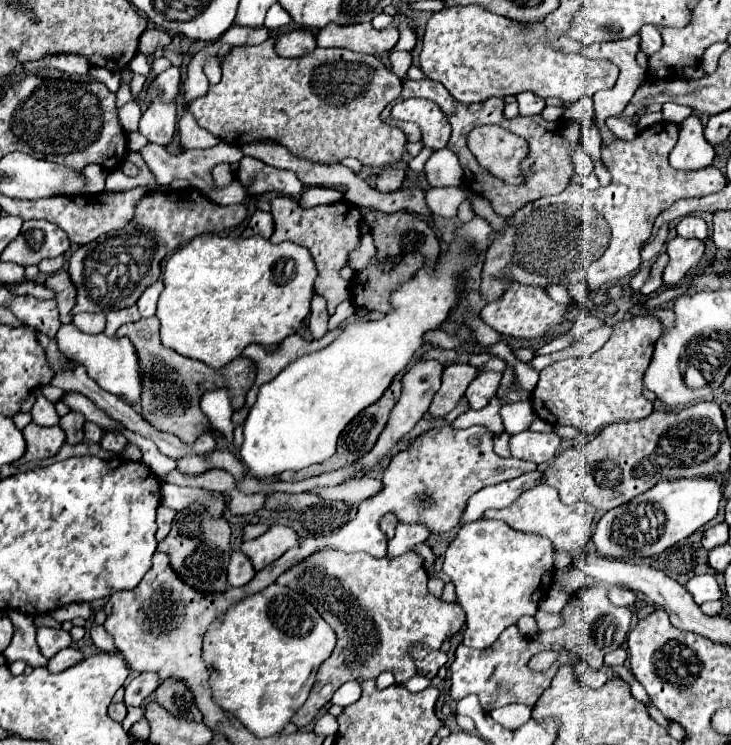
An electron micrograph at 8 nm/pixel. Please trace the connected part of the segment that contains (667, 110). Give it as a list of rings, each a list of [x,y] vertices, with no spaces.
[[[667,102],[663,104],[663,120],[665,122],[673,122],[673,124],[681,124],[687,116],[691,116],[693,112],[689,110],[689,106],[679,106],[679,104],[673,104],[673,102]]]

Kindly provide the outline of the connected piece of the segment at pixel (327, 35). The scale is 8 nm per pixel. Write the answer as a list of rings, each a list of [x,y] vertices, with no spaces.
[[[395,20],[383,28],[375,30],[371,24],[351,24],[351,26],[339,26],[339,24],[327,24],[323,30],[317,30],[317,46],[321,48],[347,48],[353,52],[365,52],[365,54],[387,54],[399,40],[397,24]]]

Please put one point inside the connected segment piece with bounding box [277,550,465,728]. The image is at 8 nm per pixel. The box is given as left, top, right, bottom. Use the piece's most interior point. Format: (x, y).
(379, 608)

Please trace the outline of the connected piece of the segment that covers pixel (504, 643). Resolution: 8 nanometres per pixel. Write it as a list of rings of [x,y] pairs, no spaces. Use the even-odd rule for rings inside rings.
[[[517,624],[503,630],[501,636],[495,640],[495,644],[485,650],[473,650],[459,644],[455,652],[455,662],[451,664],[451,698],[459,700],[467,694],[477,694],[481,700],[481,706],[487,712],[513,702],[535,706],[539,696],[549,688],[557,668],[561,666],[561,664],[555,664],[553,670],[547,670],[547,672],[529,670],[527,668],[529,658],[541,650],[547,650],[547,646],[541,642],[535,642],[533,638],[523,636]],[[499,686],[507,686],[507,690],[501,690]]]

